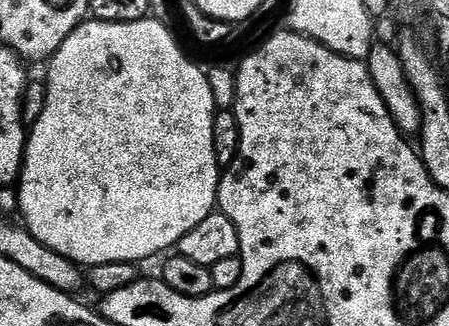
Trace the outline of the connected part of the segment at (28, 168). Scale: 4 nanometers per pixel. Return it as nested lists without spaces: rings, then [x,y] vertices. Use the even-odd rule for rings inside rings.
[[[87,20],[75,29],[68,36],[65,44],[61,44],[58,54],[51,55],[49,65],[51,65],[51,79],[47,82],[47,95],[43,98],[43,111],[35,118],[35,126],[30,127],[27,135],[27,156],[23,171],[19,173],[19,181],[17,189],[19,192],[19,208],[18,213],[23,214],[21,219],[22,225],[37,240],[41,240],[41,244],[45,244],[49,248],[53,248],[53,252],[61,252],[61,256],[65,256],[69,260],[82,264],[84,267],[90,268],[97,264],[105,264],[106,262],[133,262],[143,264],[146,258],[151,258],[154,254],[159,254],[162,250],[178,247],[179,239],[185,236],[187,230],[193,229],[196,222],[203,219],[204,214],[212,213],[213,207],[216,205],[219,196],[219,179],[221,177],[221,167],[217,164],[217,152],[211,150],[211,120],[213,117],[213,103],[211,101],[211,89],[209,88],[209,80],[201,69],[195,70],[195,66],[191,62],[187,62],[187,58],[183,54],[179,54],[179,42],[175,38],[171,38],[171,34],[167,30],[163,30],[163,26],[159,22],[151,22],[152,20],[144,20],[142,22],[100,22],[98,20]]]

